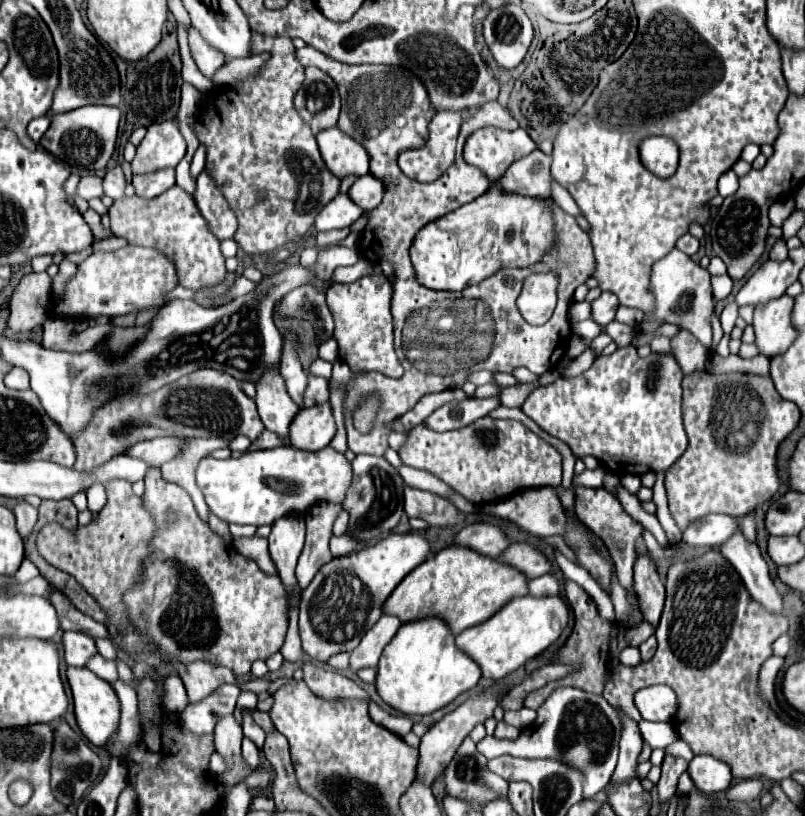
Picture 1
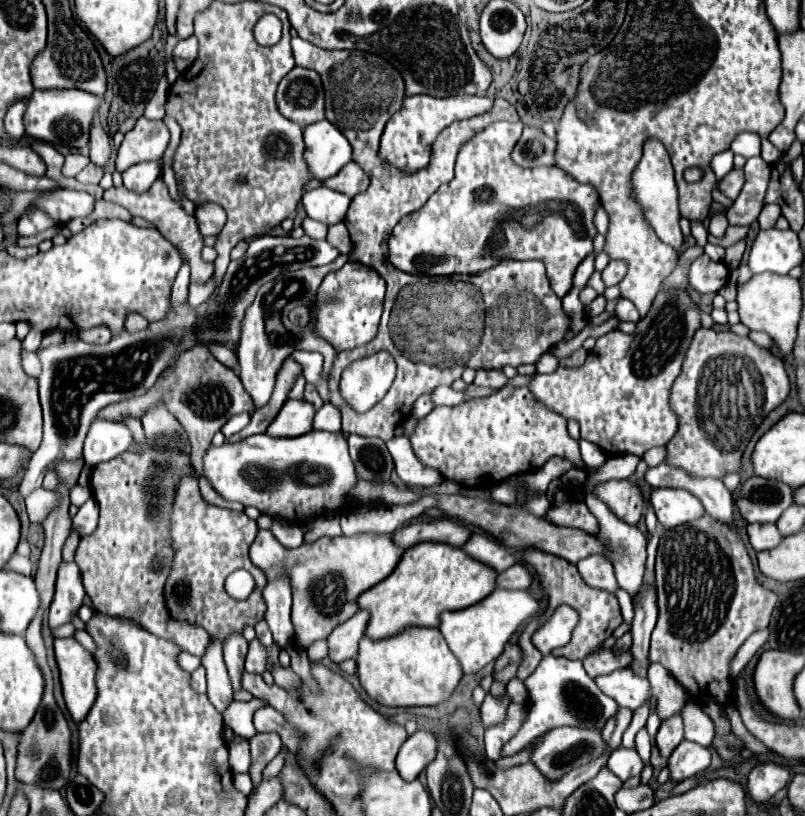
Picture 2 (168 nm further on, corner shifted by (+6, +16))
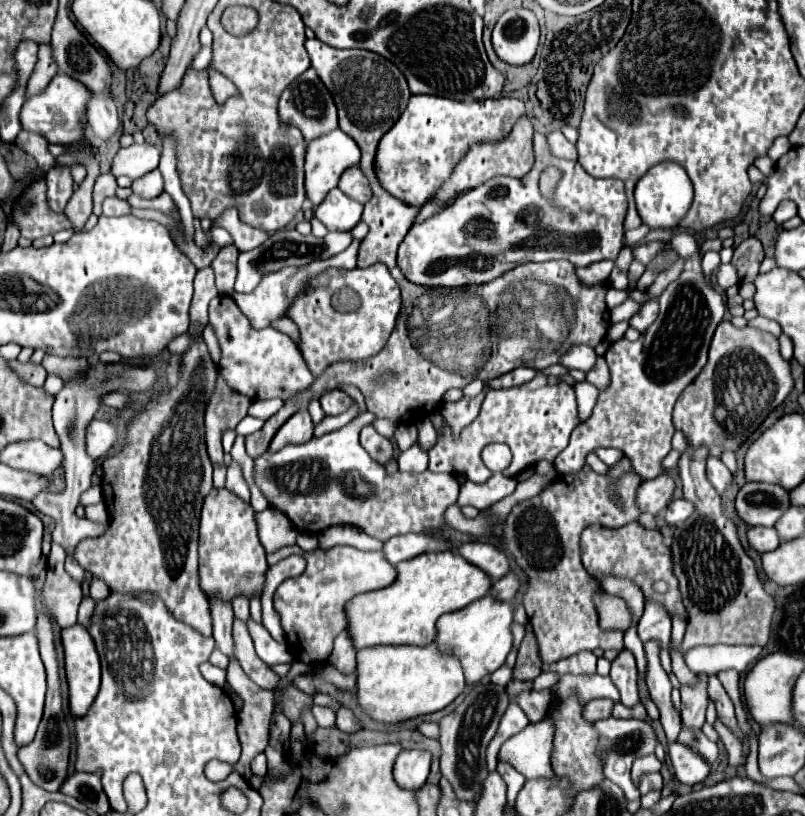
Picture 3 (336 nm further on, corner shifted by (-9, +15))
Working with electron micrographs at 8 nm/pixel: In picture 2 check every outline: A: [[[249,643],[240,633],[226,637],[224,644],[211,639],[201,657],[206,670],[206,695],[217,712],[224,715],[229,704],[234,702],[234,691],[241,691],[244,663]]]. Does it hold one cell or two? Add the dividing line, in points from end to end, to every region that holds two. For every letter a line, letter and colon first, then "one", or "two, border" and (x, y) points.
A: two, border (222, 645), (223, 660), (231, 687), (234, 690)

